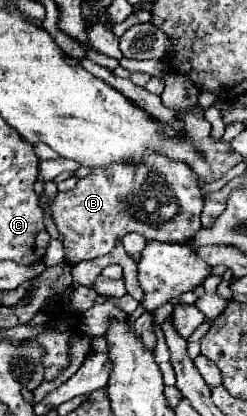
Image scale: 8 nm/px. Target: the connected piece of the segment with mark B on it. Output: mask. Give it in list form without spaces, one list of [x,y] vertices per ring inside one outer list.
[[[150,151],[150,155],[146,155],[146,159],[138,163],[138,167],[134,167],[134,163],[110,163],[110,167],[102,167],[102,171],[90,171],[88,177],[78,179],[74,189],[58,193],[54,201],[48,201],[42,195],[40,205],[50,207],[52,211],[54,223],[64,237],[64,251],[68,255],[66,259],[78,263],[110,253],[116,247],[116,243],[132,231],[140,233],[144,239],[172,243],[182,243],[194,237],[196,231],[200,231],[202,227],[200,213],[204,207],[204,199],[198,177],[194,175],[194,171],[190,171],[190,167],[186,167],[186,163],[174,163],[174,159],[166,159],[164,155],[154,155],[154,151]]]

